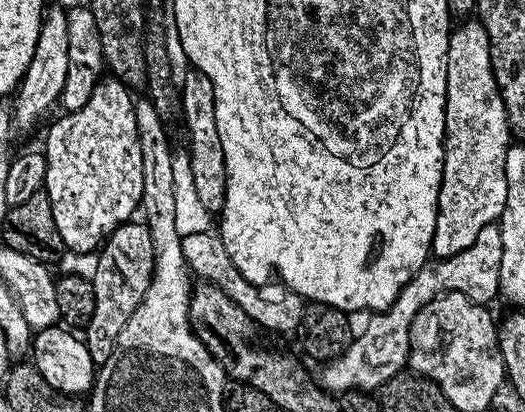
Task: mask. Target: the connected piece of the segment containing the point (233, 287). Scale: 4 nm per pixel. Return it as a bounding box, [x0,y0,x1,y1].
[181,230,305,333]

